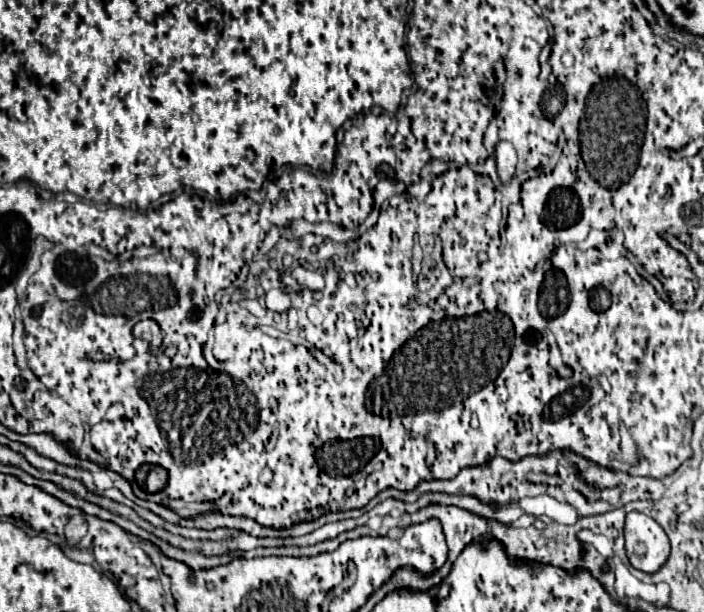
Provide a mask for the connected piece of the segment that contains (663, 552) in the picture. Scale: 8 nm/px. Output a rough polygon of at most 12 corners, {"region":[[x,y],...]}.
{"region":[[629,513],[625,547],[631,565],[655,573],[669,555],[665,531]]}

